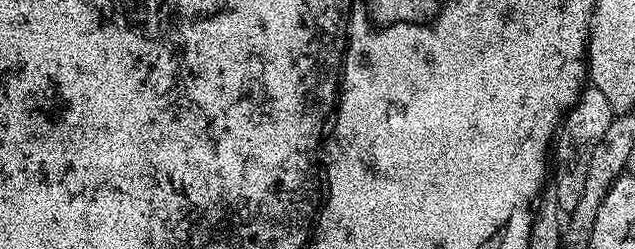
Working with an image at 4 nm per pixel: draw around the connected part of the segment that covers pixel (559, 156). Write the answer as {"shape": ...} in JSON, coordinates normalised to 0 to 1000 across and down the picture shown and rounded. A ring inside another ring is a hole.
{"shape":[[[935,349],[920,353],[909,414],[885,474],[883,498],[871,554],[871,727],[874,711],[874,779],[871,803],[880,827],[882,859],[891,863],[909,831],[909,811],[921,755],[921,699],[928,687],[928,639],[934,627],[934,590],[946,574],[959,494],[969,486],[972,458],[959,430],[953,382]]]}

